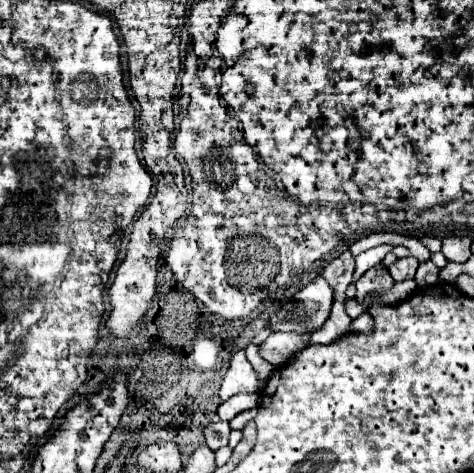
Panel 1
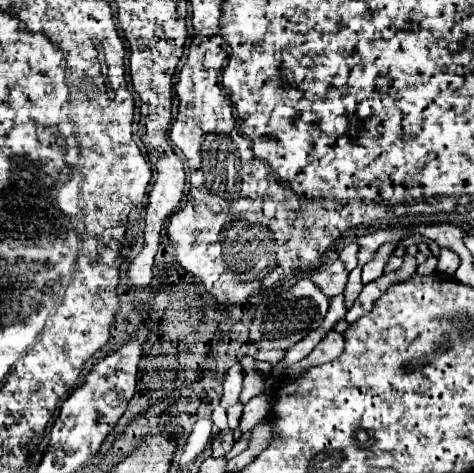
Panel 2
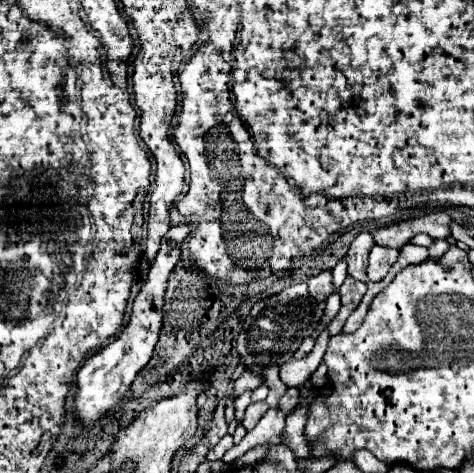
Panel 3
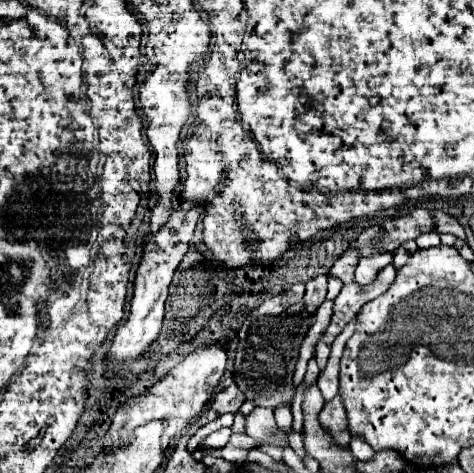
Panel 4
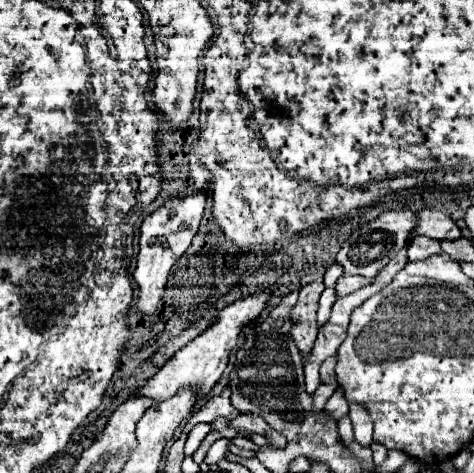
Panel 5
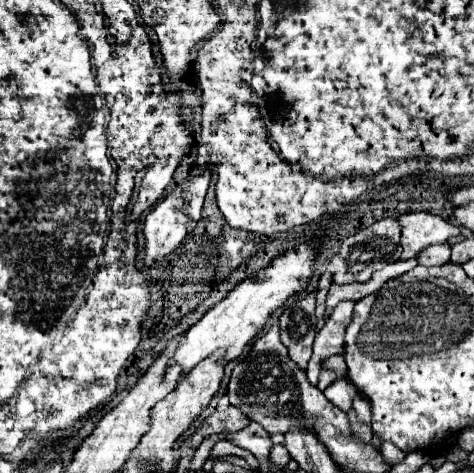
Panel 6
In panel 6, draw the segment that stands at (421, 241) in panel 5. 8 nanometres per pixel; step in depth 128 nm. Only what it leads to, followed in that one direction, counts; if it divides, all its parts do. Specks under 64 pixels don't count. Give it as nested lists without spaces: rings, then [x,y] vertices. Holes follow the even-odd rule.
[[[448,244],[426,246],[424,250],[418,252],[416,260],[422,266],[440,266],[440,264],[446,264],[446,262],[450,262],[450,246]]]

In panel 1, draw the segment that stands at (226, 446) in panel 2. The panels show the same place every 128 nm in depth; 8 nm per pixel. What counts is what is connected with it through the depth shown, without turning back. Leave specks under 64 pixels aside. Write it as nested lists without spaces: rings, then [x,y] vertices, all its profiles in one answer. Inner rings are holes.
[[[212,422],[204,428],[204,440],[206,440],[210,450],[218,450],[218,448],[226,446],[228,444],[228,434],[230,434],[228,422]]]

